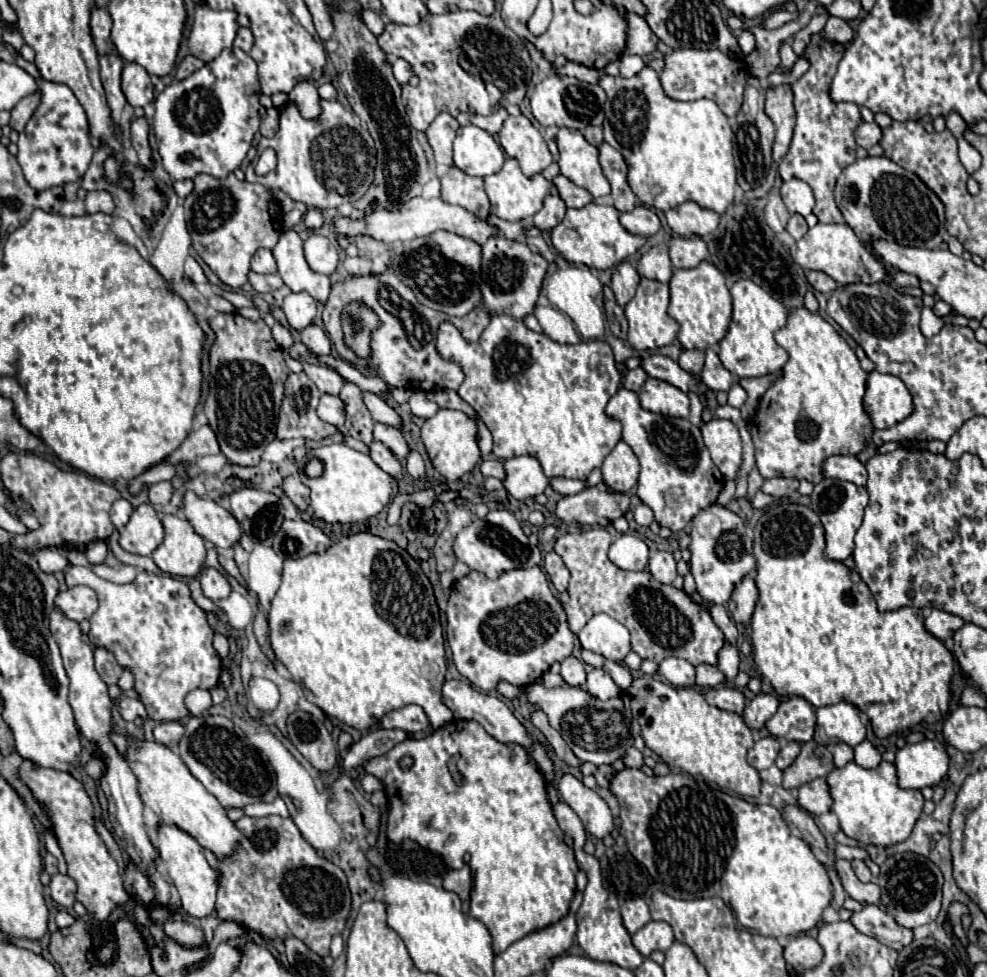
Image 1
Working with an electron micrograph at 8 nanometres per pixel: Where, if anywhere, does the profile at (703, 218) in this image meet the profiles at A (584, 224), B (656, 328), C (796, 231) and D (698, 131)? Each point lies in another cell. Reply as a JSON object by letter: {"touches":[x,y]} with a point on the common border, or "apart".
{"A":"apart","B":"apart","C":"apart","D":{"touches":[696,203]}}

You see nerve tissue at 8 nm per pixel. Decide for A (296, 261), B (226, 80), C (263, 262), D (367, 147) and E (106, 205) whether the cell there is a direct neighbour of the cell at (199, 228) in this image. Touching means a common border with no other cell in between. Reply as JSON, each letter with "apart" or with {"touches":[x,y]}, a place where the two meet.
{"A":{"touches":[277,239]},"B":{"touches":[212,175]},"C":{"touches":[254,254]},"D":{"touches":[262,185]},"E":"apart"}

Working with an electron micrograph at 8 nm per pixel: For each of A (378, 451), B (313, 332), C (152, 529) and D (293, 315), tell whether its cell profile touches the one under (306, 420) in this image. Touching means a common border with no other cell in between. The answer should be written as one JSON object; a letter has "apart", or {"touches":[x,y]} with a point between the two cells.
{"A":"apart","B":"apart","C":"apart","D":"apart"}

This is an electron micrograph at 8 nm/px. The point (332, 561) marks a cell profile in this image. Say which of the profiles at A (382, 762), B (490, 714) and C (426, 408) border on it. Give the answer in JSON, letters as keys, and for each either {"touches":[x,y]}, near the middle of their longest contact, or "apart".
{"A":{"touches":[443,725]},"B":{"touches":[444,703]},"C":"apart"}

